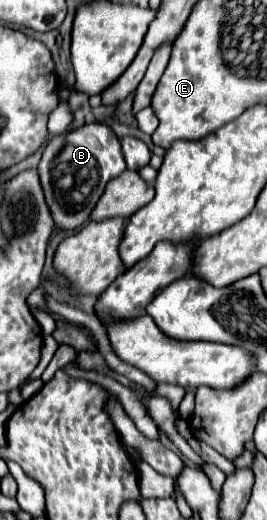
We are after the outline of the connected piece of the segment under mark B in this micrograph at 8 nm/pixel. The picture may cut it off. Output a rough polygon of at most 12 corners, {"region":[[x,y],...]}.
{"region":[[117,134],[51,138],[37,168],[55,224],[87,218],[125,170]]}

